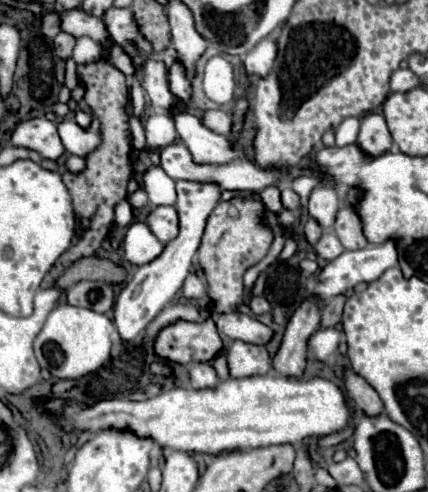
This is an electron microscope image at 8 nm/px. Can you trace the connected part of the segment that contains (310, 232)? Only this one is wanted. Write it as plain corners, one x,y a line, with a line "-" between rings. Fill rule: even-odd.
308,218
306,226
304,226
304,234
306,234
306,240
308,240
310,244
314,244
314,242
316,242
316,240
322,236
322,230
324,230
324,228
320,228
320,224
316,224
316,220

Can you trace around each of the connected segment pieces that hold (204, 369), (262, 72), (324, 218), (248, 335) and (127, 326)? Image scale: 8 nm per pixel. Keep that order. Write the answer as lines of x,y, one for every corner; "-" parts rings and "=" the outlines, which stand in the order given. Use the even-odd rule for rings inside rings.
198,362
190,368
190,384
196,390
204,388
214,388
218,384
218,374
210,362
=
264,38
252,52
246,54
244,58
244,68
252,76
266,76
272,70
276,58
276,42
270,38
=
316,186
310,194
308,212
312,218
316,218
324,228
330,228
336,220
336,212
340,208
338,192
332,186
=
242,312
214,314
214,322
218,332
232,340
242,340
250,344
268,344
268,340
272,338
272,330
268,326
=
176,182
178,192
178,218
180,218
180,234
164,246
164,252
154,258
152,262
140,266
134,274
134,278
124,286
120,292
116,304
114,304
114,326
122,338
122,344
132,344
144,328
156,318
156,314
174,300
176,292
182,288
186,276
192,270
192,256
200,246
200,238
204,234
206,218
214,210
214,206
220,202
220,188
216,184
200,184
200,182

